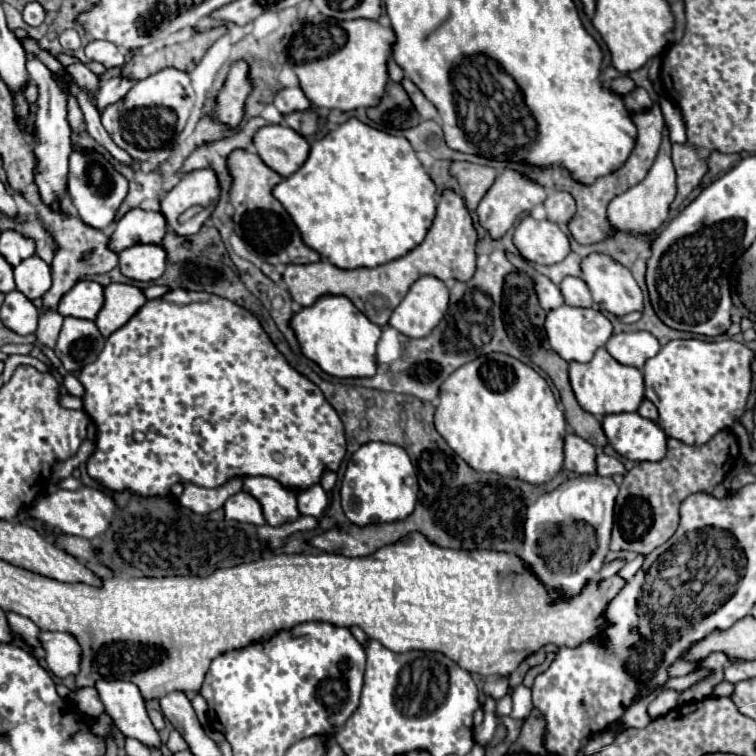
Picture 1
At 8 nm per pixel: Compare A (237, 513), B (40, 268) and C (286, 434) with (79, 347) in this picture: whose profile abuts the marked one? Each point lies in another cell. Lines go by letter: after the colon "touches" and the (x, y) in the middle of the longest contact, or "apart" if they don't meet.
A: apart
B: apart
C: touches (93, 360)

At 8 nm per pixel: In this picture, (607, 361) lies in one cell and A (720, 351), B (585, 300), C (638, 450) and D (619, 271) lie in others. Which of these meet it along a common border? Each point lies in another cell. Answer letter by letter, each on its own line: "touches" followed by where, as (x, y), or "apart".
A: touches (643, 383)
B: apart
C: touches (619, 412)
D: apart

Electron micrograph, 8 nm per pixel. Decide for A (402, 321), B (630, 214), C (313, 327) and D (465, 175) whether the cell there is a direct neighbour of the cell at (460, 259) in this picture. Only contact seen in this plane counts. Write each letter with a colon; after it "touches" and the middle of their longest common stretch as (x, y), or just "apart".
A: touches (410, 287)
B: apart
C: touches (351, 301)
D: touches (464, 203)

